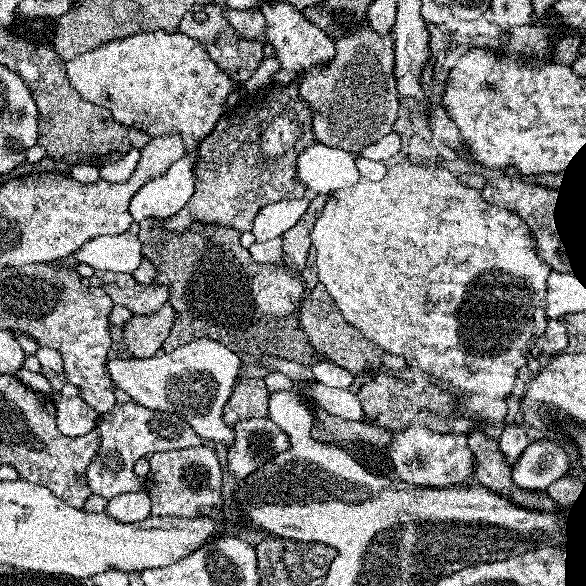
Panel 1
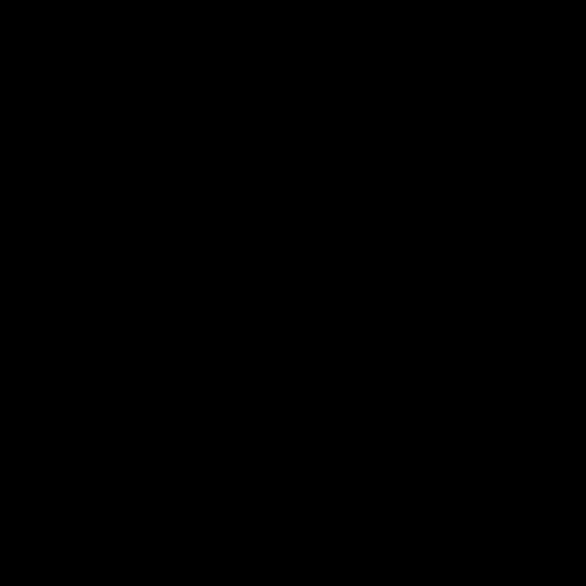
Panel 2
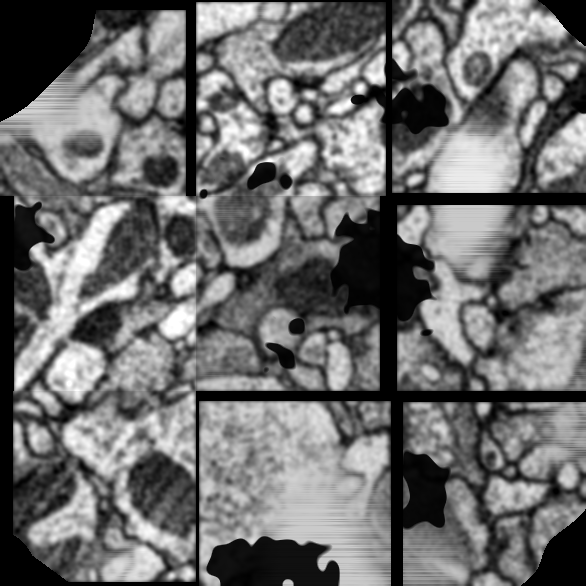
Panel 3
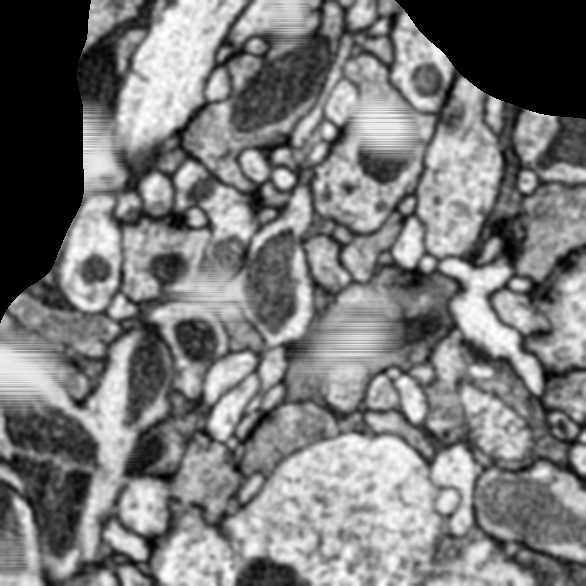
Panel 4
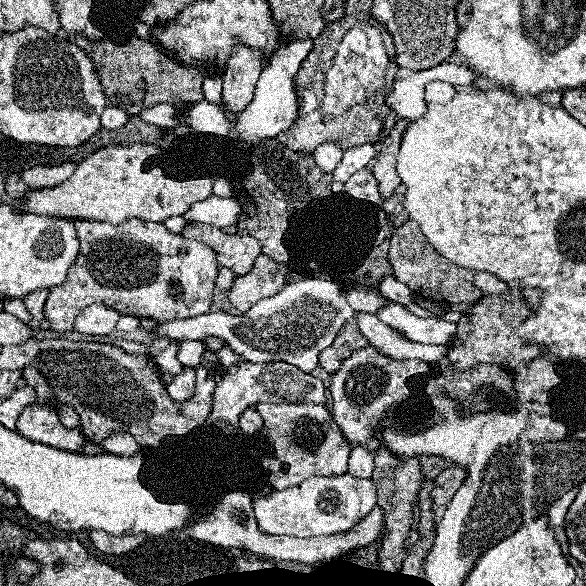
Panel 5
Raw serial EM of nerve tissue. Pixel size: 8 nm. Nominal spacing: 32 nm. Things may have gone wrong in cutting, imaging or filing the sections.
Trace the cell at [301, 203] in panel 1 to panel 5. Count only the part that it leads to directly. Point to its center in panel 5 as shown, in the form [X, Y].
[357, 157]

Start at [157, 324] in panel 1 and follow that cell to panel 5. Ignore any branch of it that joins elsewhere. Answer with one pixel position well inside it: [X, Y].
[267, 277]

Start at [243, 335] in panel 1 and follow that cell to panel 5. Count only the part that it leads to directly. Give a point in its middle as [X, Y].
[288, 203]

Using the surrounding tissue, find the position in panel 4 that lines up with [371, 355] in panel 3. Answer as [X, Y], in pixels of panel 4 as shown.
[439, 377]

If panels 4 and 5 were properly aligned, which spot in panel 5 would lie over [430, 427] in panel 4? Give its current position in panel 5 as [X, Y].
[376, 133]

